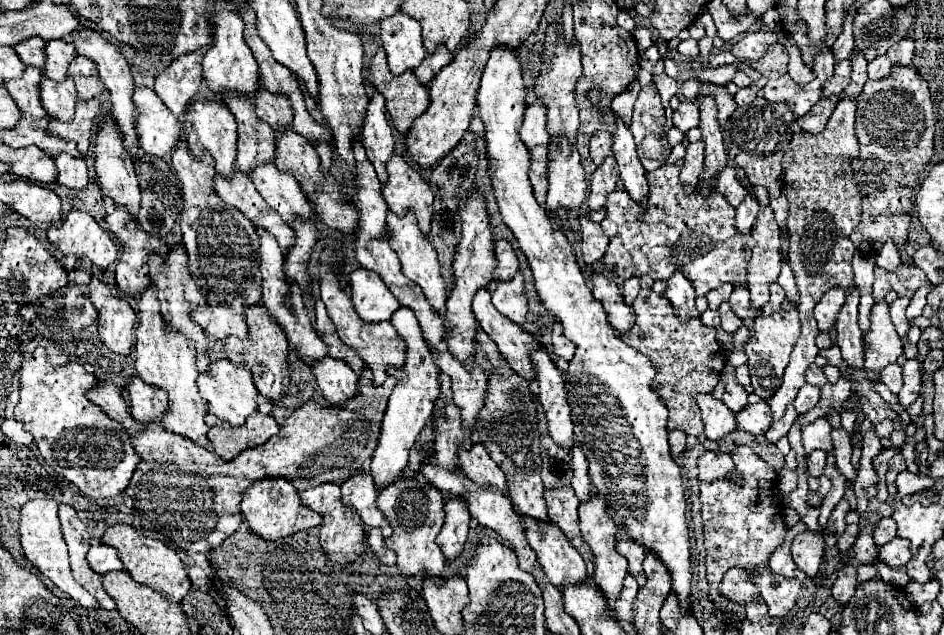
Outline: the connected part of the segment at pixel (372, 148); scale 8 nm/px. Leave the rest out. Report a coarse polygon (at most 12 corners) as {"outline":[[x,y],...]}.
{"outline":[[374,90],[364,122],[362,146],[376,174],[394,152],[384,96]]}

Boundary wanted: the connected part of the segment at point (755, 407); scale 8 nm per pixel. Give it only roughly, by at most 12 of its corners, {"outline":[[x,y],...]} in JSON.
{"outline":[[764,400],[736,414],[738,428],[760,436],[772,412]]}

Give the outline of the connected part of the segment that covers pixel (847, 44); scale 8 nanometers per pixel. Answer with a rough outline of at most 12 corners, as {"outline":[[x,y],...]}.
{"outline":[[856,4],[848,10],[842,34],[834,42],[836,62],[846,60],[854,50]]}

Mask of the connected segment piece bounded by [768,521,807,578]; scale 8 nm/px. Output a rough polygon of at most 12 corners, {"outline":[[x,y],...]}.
{"outline":[[801,521],[787,530],[782,546],[772,553],[768,567],[773,574],[794,577],[790,554],[794,537],[807,526]]}

